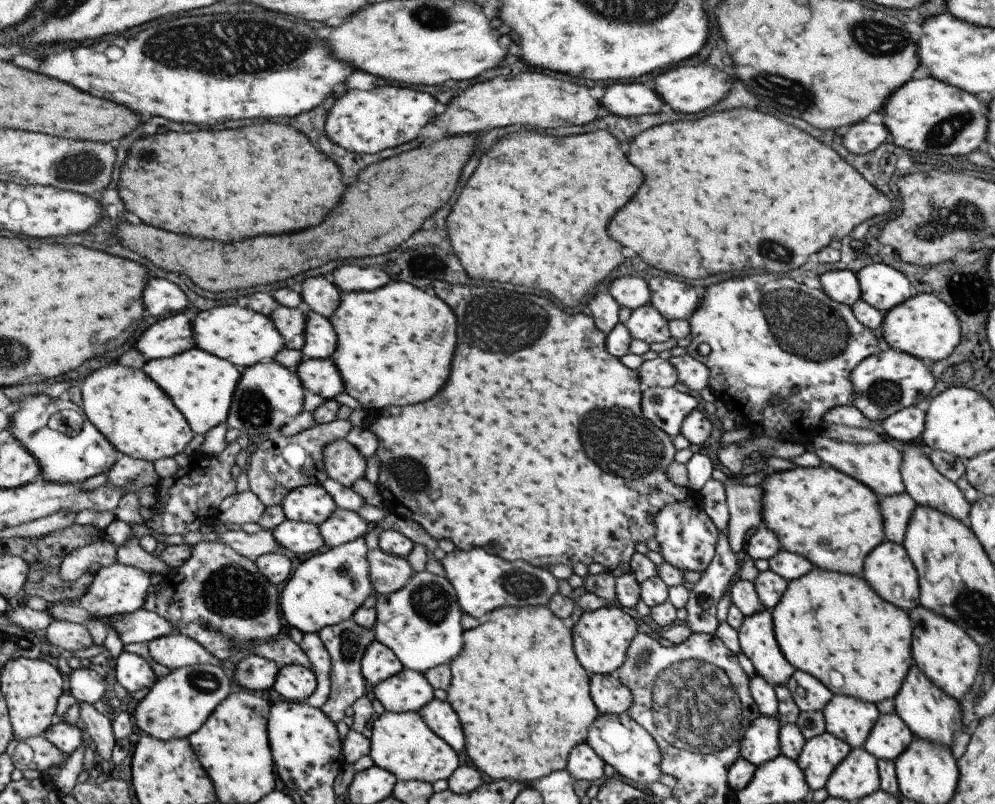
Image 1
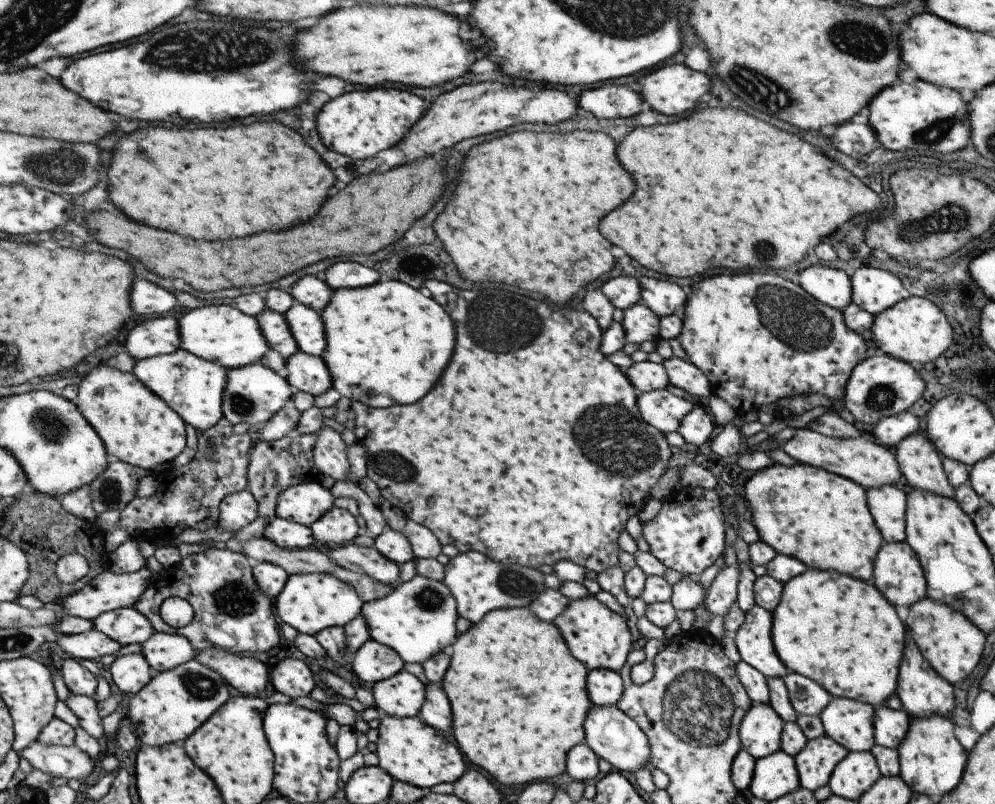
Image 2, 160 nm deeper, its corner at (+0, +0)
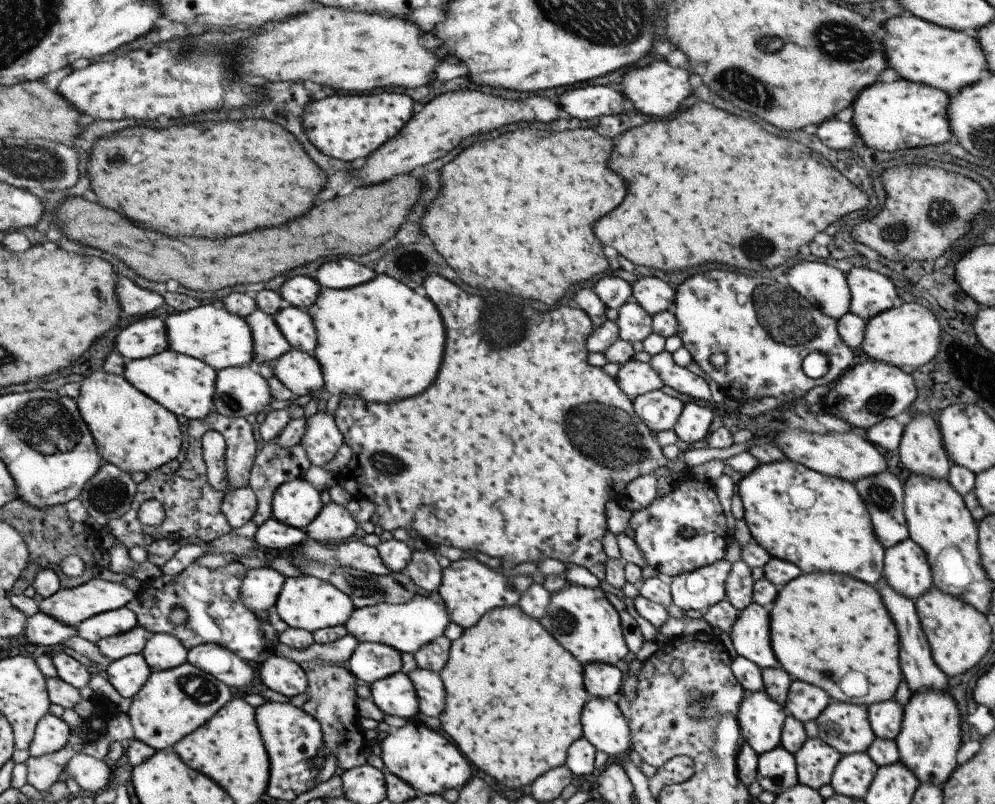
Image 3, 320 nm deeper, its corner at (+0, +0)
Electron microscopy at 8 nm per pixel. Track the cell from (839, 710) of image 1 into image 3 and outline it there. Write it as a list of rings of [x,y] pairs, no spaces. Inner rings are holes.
[[[831,700],[814,721],[818,728],[817,737],[840,755],[866,752],[867,747],[874,741],[875,736],[869,726],[865,705]]]

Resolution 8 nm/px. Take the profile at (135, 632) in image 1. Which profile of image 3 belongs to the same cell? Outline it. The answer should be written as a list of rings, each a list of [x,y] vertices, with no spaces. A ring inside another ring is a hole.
[[[121,607],[84,620],[77,630],[79,637],[97,645],[100,640],[129,632],[139,624],[135,612],[130,608]]]

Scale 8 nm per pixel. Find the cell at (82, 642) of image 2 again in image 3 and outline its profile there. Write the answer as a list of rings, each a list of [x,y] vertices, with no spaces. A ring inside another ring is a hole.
[[[141,624],[129,632],[104,638],[97,644],[99,651],[111,662],[131,655],[142,654],[151,634]]]

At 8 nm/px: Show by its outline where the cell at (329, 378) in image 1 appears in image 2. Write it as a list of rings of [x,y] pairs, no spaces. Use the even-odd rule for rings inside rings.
[[[299,351],[287,360],[289,374],[285,377],[295,390],[311,395],[323,394],[333,387],[333,376],[322,357]]]

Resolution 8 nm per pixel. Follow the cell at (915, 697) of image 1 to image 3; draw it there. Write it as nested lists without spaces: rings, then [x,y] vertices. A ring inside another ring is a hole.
[[[884,576],[878,580],[874,588],[881,597],[882,603],[885,605],[885,608],[895,625],[895,630],[898,634],[898,661],[900,664],[900,671],[902,672],[902,679],[907,683],[909,690],[912,694],[915,691],[927,689],[933,691],[936,691],[937,689],[940,691],[946,690],[947,677],[933,662],[930,646],[928,645],[916,615],[914,601],[895,592],[894,588],[888,586]]]

